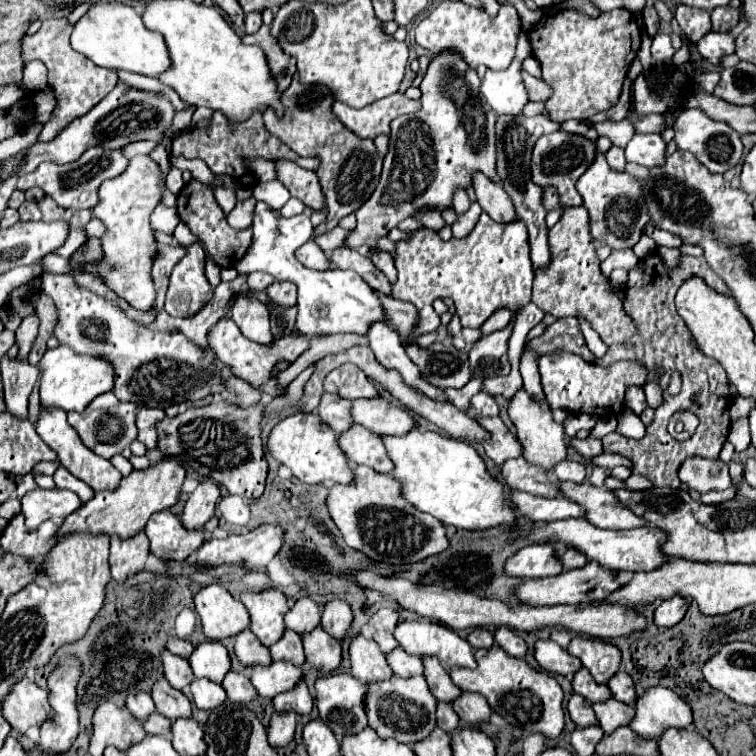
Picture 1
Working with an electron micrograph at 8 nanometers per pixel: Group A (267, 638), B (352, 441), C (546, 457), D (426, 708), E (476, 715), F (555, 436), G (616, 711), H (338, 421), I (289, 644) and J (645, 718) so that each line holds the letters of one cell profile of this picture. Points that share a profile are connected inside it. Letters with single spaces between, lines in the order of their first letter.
A
B
C F
D
E
G
H
I
J

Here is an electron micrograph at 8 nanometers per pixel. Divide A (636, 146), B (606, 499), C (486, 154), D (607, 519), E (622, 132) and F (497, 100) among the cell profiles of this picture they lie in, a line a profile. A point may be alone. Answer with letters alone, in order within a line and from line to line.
A
B D
C
E
F

